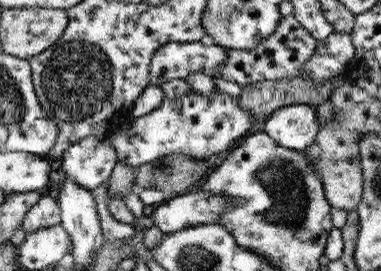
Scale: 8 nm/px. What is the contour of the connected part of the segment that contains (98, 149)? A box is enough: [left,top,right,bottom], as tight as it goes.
[60,136,118,190]

